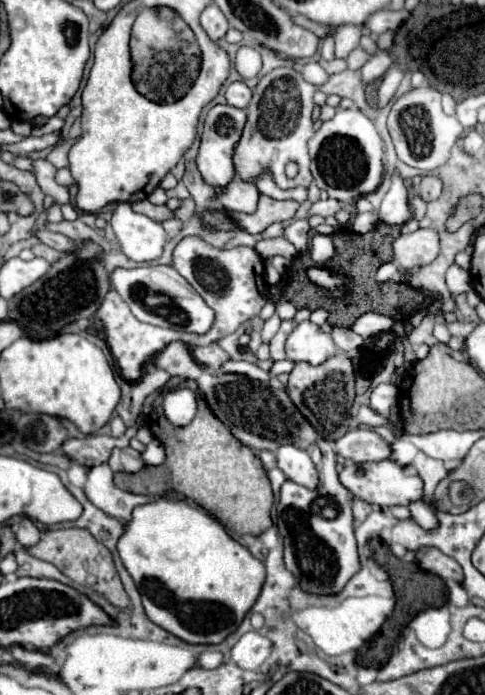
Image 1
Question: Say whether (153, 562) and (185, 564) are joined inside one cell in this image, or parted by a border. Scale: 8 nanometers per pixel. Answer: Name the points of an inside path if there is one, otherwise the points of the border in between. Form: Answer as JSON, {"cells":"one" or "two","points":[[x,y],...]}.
{"cells":"one","points":[[169,565]]}

